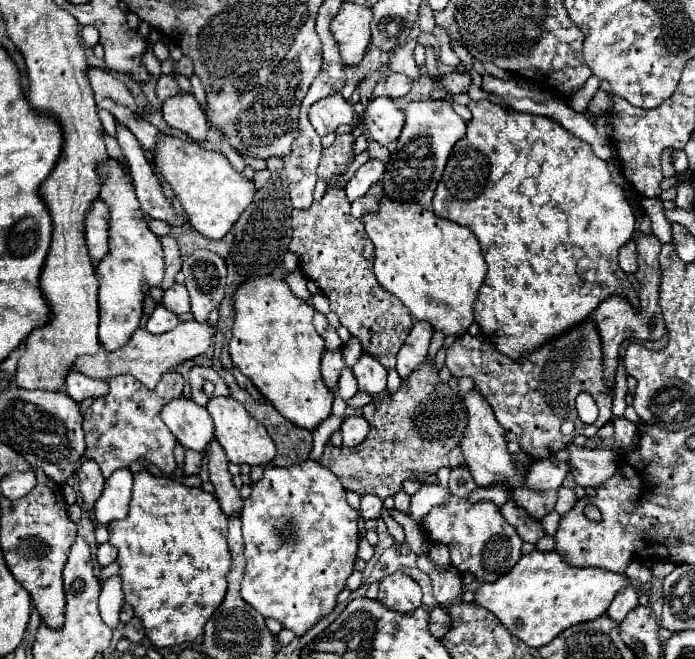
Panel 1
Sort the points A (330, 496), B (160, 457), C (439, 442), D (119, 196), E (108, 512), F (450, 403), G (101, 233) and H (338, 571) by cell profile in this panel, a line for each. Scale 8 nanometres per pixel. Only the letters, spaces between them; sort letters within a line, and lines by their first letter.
A H
B
C F
D
E
G

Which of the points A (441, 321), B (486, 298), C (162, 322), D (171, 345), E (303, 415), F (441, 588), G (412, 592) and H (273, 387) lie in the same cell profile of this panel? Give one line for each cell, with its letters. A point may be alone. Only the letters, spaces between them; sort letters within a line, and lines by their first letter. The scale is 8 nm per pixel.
A
B
C
D
E H
F
G

